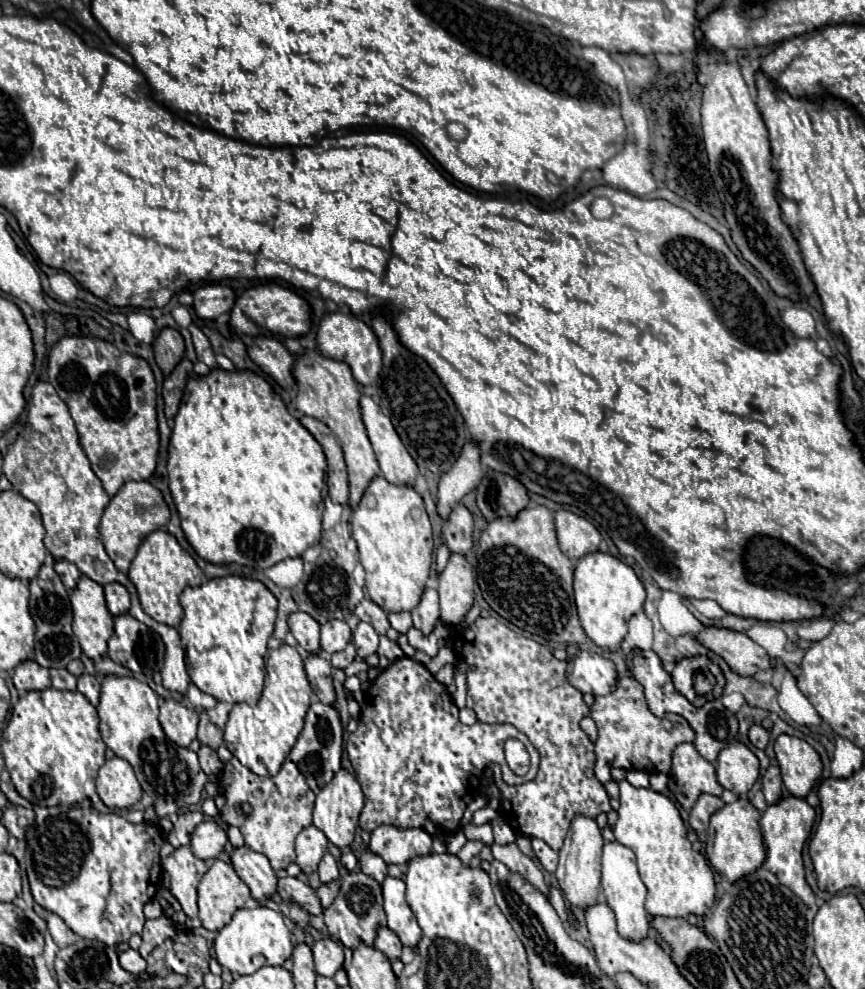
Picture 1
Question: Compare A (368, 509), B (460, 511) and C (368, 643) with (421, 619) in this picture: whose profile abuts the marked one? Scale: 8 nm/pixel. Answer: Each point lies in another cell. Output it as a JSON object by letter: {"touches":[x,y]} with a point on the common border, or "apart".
{"A":{"touches":[419,599]},"B":"apart","C":"apart"}

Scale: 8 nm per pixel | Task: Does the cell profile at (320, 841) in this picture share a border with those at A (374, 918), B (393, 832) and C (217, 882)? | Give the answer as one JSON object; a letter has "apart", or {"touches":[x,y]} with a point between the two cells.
{"A":"apart","B":"apart","C":"apart"}

